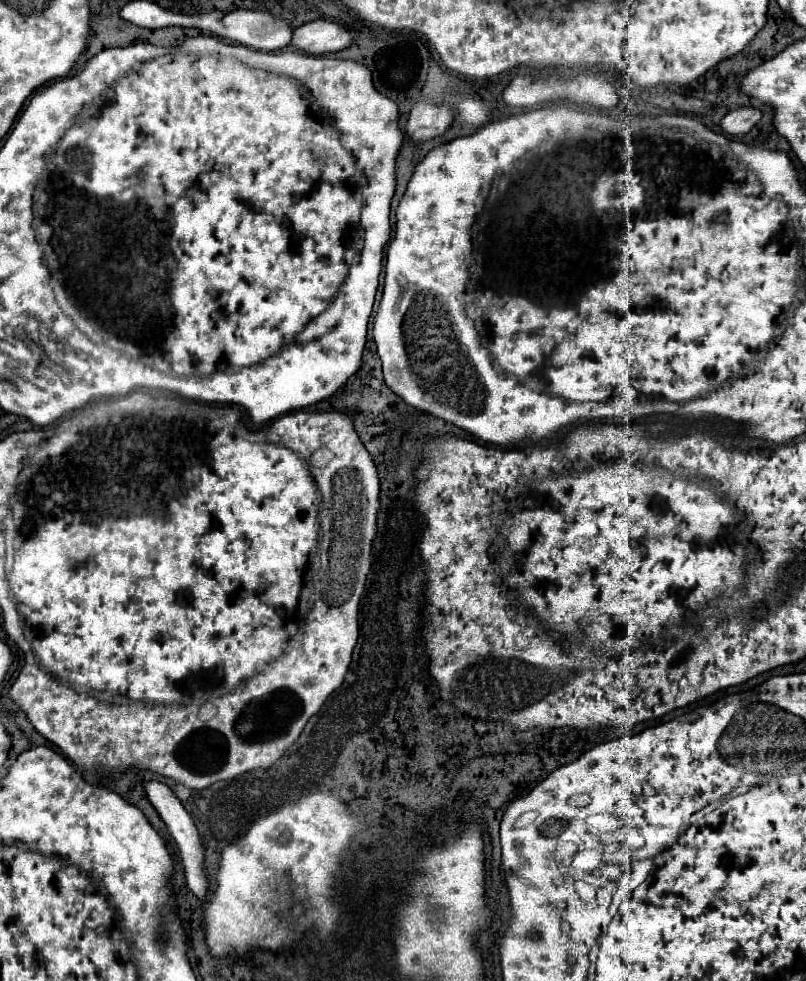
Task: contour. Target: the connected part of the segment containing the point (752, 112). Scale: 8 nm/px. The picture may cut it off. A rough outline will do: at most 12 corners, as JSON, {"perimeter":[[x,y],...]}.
{"perimeter":[[754,107],[730,109],[720,121],[728,139],[740,139],[760,121]]}

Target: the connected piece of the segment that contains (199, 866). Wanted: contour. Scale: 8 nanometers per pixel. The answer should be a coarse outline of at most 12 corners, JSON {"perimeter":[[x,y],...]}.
{"perimeter":[[146,783],[146,795],[178,843],[186,887],[208,893],[204,847],[194,819],[172,789]]}

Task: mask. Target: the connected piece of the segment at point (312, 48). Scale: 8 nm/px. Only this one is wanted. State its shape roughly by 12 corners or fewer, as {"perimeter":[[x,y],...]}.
{"perimeter":[[318,19],[296,27],[290,45],[310,55],[342,51],[352,35]]}

